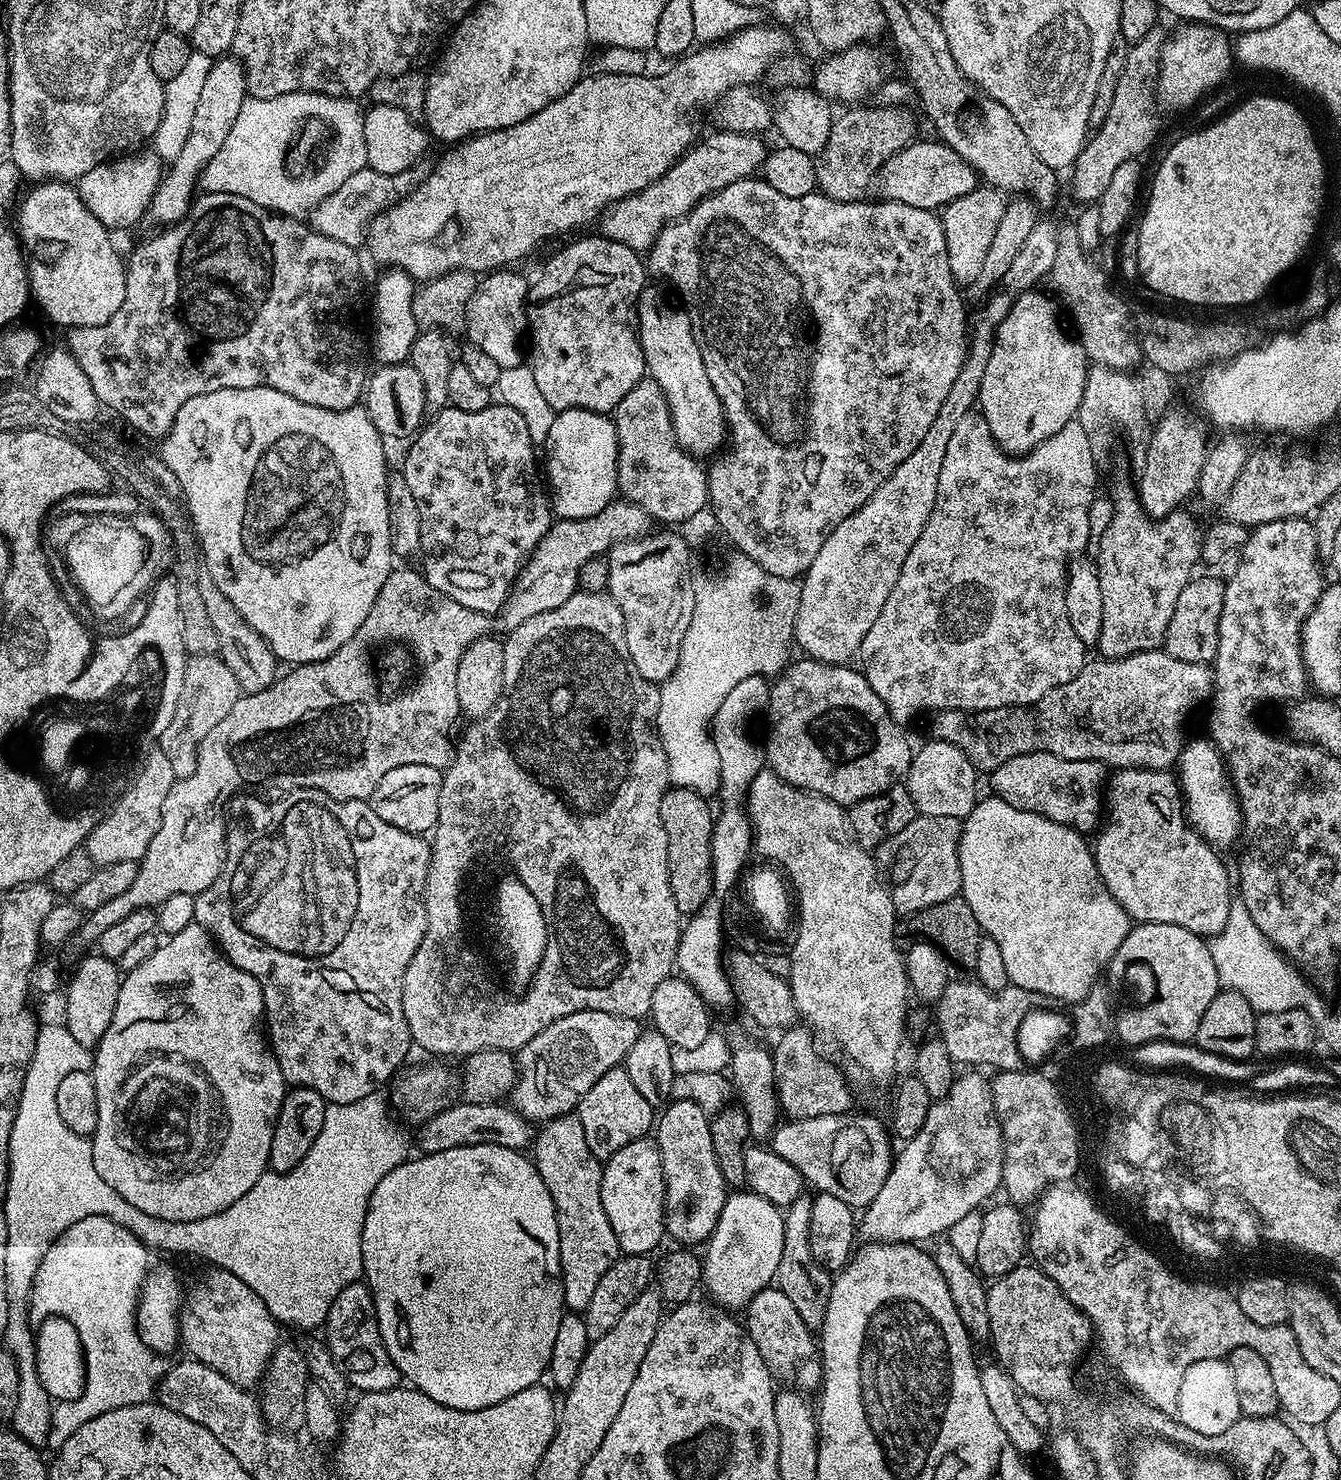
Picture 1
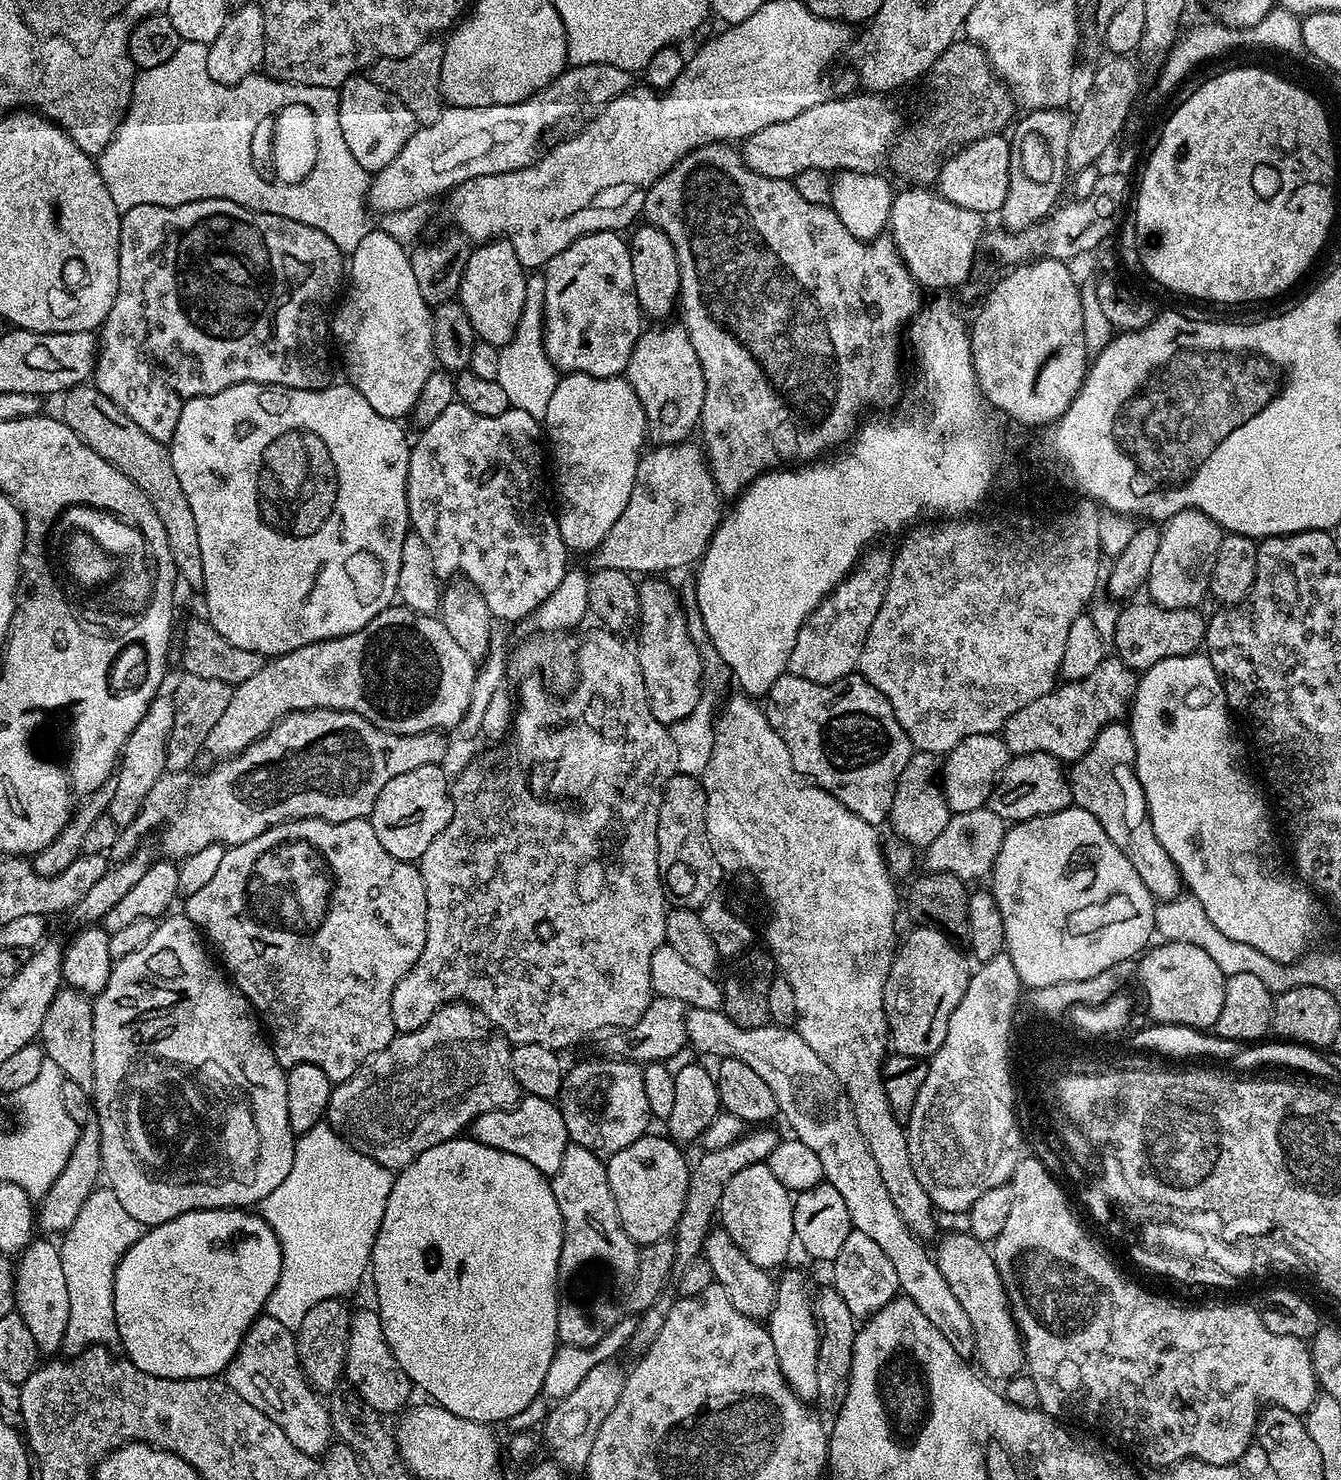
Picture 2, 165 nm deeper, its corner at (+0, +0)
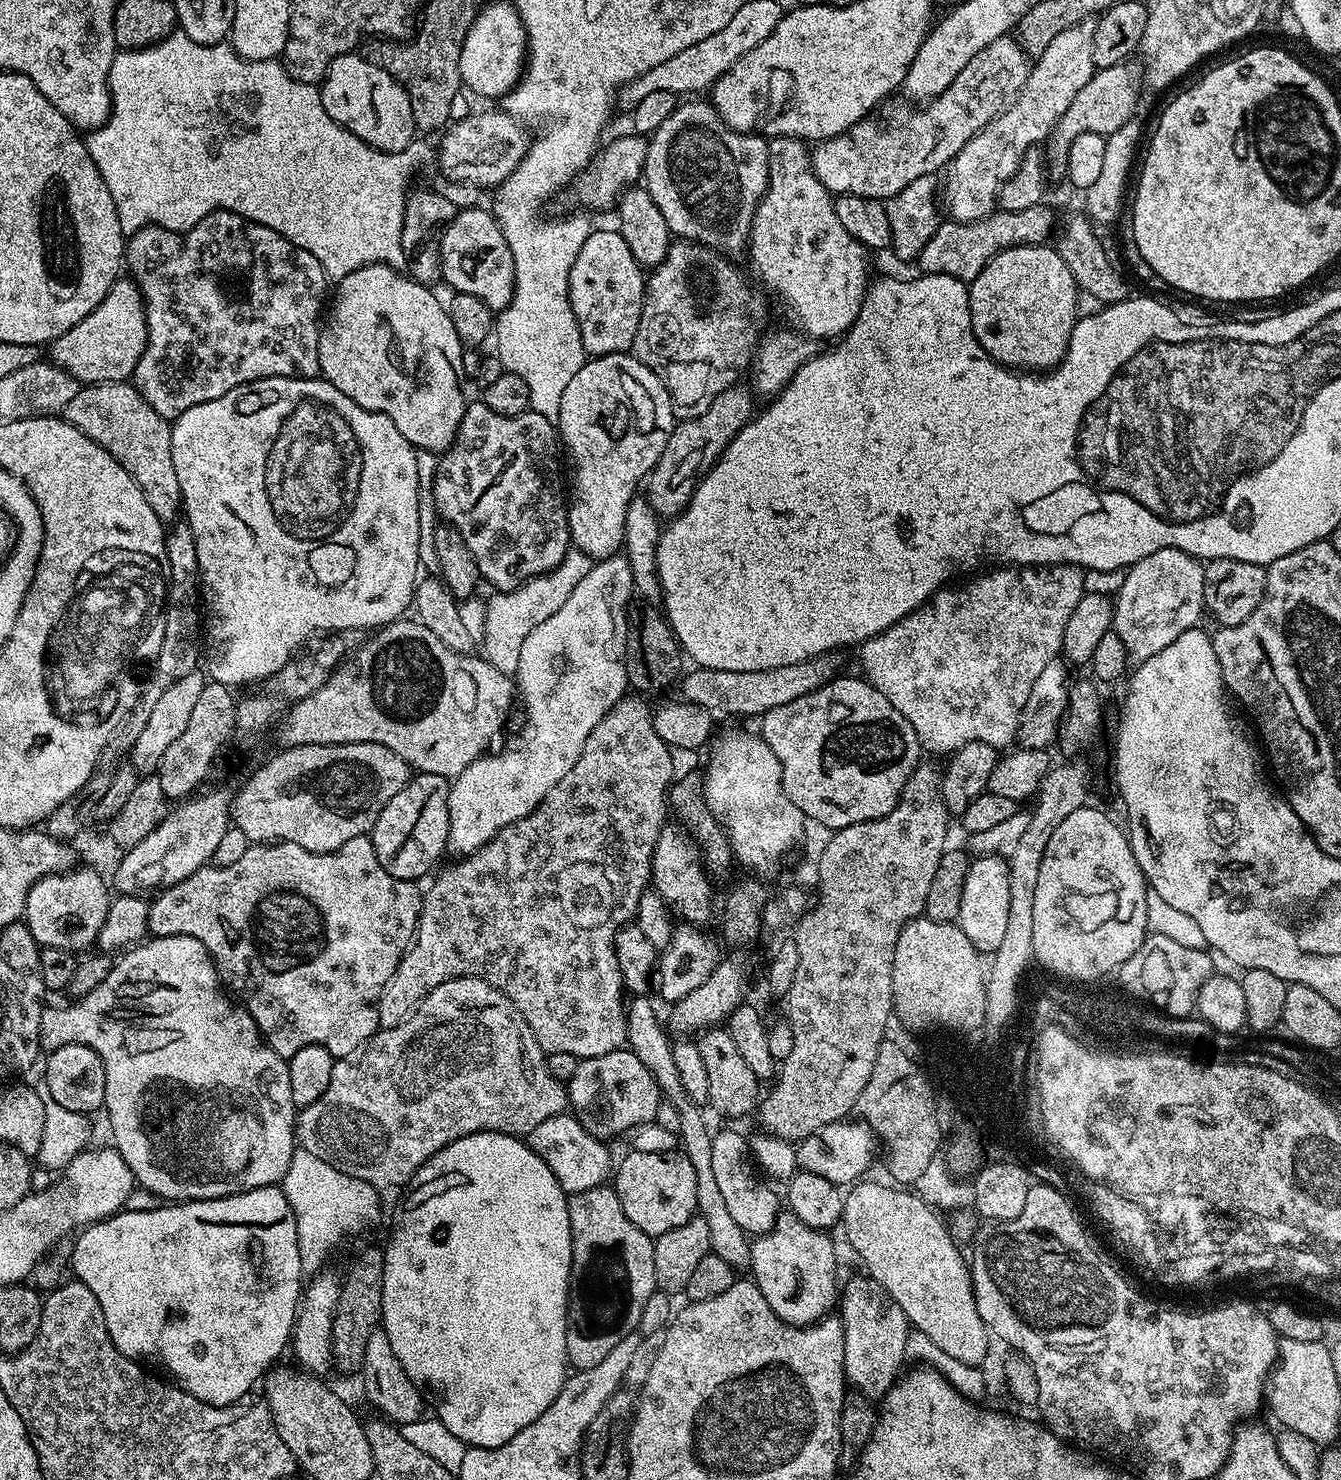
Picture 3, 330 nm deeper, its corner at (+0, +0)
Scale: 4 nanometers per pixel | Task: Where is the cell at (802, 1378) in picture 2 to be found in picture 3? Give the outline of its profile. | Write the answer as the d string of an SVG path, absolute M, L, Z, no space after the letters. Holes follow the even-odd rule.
M790 1210L781 1211L774 1226L769 1232L755 1237L751 1241L752 1253L748 1259L751 1279L755 1280L758 1290L762 1290L762 1298L770 1305L770 1310L782 1318L787 1324L814 1324L824 1319L833 1311L838 1300L838 1284L836 1288L836 1248L827 1231L811 1228L802 1222Z

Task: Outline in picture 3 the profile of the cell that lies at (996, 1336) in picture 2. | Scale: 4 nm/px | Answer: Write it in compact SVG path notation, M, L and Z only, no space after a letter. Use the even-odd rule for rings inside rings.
M867 1180L857 1182L847 1189L842 1221L842 1229L844 1228L845 1234L848 1235L853 1250L868 1267L865 1268L867 1275L877 1280L886 1290L886 1294L890 1294L890 1298L894 1298L894 1302L902 1306L909 1325L915 1331L926 1334L939 1350L950 1354L950 1357L959 1362L983 1365L984 1355L988 1352L990 1333L978 1314L978 1306L972 1293L969 1261L965 1253L964 1256L960 1253L961 1245L952 1236L946 1220L940 1217L943 1215L928 1205L915 1191L905 1190L891 1183L875 1184L874 1181Z

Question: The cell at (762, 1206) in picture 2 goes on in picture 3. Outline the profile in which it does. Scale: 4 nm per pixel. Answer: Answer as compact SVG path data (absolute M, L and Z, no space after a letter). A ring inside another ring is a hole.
M732 1128L717 1131L712 1138L712 1169L716 1175L720 1193L724 1195L730 1215L742 1230L753 1237L761 1236L774 1226L782 1211L782 1200L776 1197L773 1185L758 1171L753 1155L749 1149L749 1141L740 1132Z

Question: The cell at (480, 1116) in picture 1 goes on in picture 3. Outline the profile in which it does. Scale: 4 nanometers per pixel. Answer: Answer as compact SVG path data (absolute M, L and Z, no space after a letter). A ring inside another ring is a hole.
M575 1115L546 1118L546 1122L534 1126L534 1130L527 1133L526 1142L550 1166L550 1170L554 1170L554 1178L558 1178L566 1193L585 1192L607 1185L613 1175L614 1159L608 1153L609 1145L584 1129Z

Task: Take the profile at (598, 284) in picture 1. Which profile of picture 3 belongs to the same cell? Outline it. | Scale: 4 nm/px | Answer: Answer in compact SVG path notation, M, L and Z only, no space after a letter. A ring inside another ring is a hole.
M593 230L570 266L568 297L576 315L582 346L589 357L628 352L638 334L646 283L642 265L630 254L619 231Z

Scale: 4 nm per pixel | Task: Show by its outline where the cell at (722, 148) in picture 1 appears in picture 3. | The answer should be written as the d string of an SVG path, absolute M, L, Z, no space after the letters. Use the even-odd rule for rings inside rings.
M1011 35L998 38L986 46L986 50L978 50L974 58L960 73L946 90L942 90L940 96L935 96L927 101L917 112L912 112L901 124L888 124L883 128L875 124L872 118L859 120L850 130L850 134L835 136L829 140L821 140L811 149L812 173L815 174L822 186L826 186L829 192L836 196L854 194L862 198L874 198L875 200L888 201L891 196L898 194L898 190L906 190L914 178L930 176L947 169L948 163L986 127L999 112L1003 112L1006 105L1020 93L1030 71L1030 57L1024 51L1019 40Z

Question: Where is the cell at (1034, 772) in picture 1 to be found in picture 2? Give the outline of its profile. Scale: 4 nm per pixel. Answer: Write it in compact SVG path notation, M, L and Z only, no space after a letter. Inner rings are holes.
M1035 752L1029 756L1015 757L1000 773L992 793L988 795L986 807L1006 822L1019 822L1035 816L1054 814L1069 807L1071 799L1072 791L1068 789L1066 768L1062 761L1045 752Z

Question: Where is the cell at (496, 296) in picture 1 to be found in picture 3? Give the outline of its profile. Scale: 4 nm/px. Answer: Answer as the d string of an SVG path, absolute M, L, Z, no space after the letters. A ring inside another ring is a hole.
M461 207L445 227L440 239L440 275L453 293L474 294L493 313L508 307L514 294L514 258L496 217L487 207Z

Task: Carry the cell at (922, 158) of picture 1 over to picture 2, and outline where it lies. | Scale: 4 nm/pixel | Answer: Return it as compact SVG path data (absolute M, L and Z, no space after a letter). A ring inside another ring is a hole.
M1003 135L983 136L973 144L955 149L939 165L935 187L954 206L966 206L981 214L999 213L1002 202L1006 202L1006 190L1010 187L1009 141Z

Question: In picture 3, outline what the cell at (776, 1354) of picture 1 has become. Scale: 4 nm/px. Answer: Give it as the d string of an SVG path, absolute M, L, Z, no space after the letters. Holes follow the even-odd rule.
M636 994L627 1001L627 1047L630 1049L631 1055L636 1056L638 1062L642 1062L642 1066L646 1066L646 1070L650 1070L661 1097L668 1100L672 1106L677 1107L682 1114L682 1130L678 1134L679 1143L682 1145L683 1155L690 1158L690 1166L694 1166L694 1174L698 1178L698 1202L696 1206L699 1215L704 1216L706 1224L710 1226L712 1252L718 1258L730 1262L732 1268L747 1269L749 1267L748 1259L752 1253L750 1236L749 1233L742 1230L742 1226L738 1226L738 1222L734 1222L734 1218L730 1215L730 1210L726 1206L726 1201L724 1201L724 1195L720 1193L720 1187L718 1187L716 1175L714 1169L712 1169L710 1146L714 1135L713 1129L708 1129L708 1120L704 1117L705 1109L693 1102L690 1094L686 1094L686 1089L682 1086L682 1077L678 1074L677 1063L674 1062L673 1037L670 1035L662 1016L656 1013L655 1006L647 1000L648 998L647 995Z

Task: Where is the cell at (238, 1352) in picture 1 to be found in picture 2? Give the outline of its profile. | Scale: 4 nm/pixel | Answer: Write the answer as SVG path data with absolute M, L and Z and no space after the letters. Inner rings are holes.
M262 1314L252 1324L252 1329L244 1335L244 1340L240 1343L240 1349L228 1363L226 1382L234 1390L234 1394L246 1398L246 1402L250 1402L254 1410L262 1410L262 1414L266 1414L266 1418L270 1418L270 1422L274 1422L274 1426L278 1426L278 1430L282 1430L282 1434L286 1434L286 1438L290 1438L290 1442L294 1442L294 1446L302 1450L302 1454L323 1457L329 1446L334 1443L329 1405L320 1401L323 1399L312 1387L309 1376L302 1370L293 1329L282 1326L278 1318Z

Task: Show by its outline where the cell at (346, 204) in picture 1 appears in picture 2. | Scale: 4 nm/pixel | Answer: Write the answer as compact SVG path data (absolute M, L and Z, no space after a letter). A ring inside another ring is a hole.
M578 64L564 69L554 82L550 82L540 92L510 106L474 106L473 108L445 107L438 122L417 127L416 133L402 146L398 158L390 162L381 172L375 173L368 185L368 202L373 213L387 214L401 212L419 204L435 201L435 196L443 197L470 178L482 178L490 174L506 174L519 168L530 166L541 151L540 143L551 128L572 120L575 116L587 117L604 108L611 100L627 92L634 84L633 73L618 66L605 64Z

